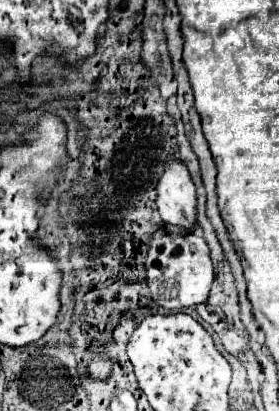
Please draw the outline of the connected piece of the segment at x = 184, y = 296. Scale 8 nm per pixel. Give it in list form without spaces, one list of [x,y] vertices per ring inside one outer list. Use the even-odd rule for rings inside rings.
[[[164,224],[152,234],[144,268],[152,300],[168,310],[180,310],[206,302],[214,280],[214,268],[204,238],[174,224]]]

